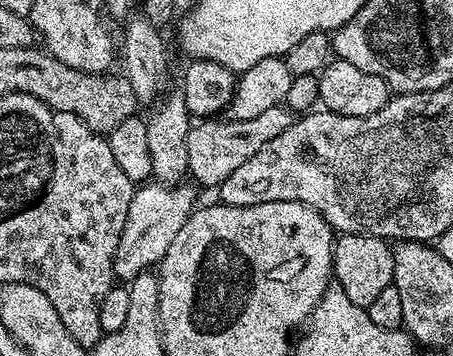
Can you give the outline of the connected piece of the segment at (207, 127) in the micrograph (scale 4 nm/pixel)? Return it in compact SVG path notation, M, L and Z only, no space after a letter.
M281 106L245 120L204 118L193 123L188 129L188 141L186 142L188 171L191 179L197 185L219 186L235 168L242 166L242 162L246 162L252 155L258 154L258 150L262 150L262 146L266 146L266 142L278 138L278 134L282 134L282 130L286 130L286 126L290 126L293 119L293 113L289 112L287 107Z

